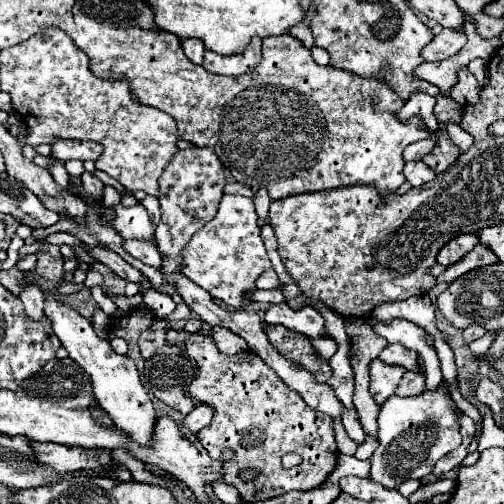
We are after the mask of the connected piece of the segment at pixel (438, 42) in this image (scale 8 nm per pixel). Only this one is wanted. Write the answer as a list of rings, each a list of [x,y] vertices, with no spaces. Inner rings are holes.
[[[445,28],[441,34],[437,34],[431,44],[427,44],[427,48],[423,48],[423,58],[427,62],[437,62],[443,58],[449,58],[453,54],[457,54],[467,42],[467,36],[463,30],[453,30],[453,28]]]

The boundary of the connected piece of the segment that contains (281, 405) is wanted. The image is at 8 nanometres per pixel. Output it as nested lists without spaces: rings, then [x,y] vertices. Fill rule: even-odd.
[[[195,332],[185,340],[185,354],[197,362],[197,376],[187,392],[215,410],[209,426],[197,436],[213,458],[221,458],[225,450],[235,454],[233,460],[223,462],[225,482],[233,484],[245,502],[281,496],[291,490],[313,490],[325,482],[337,464],[331,416],[309,408],[255,352],[245,350],[229,356],[219,352],[211,334]],[[291,452],[301,456],[301,464],[283,468],[281,458]],[[243,470],[257,470],[257,476],[245,482],[241,480]]]

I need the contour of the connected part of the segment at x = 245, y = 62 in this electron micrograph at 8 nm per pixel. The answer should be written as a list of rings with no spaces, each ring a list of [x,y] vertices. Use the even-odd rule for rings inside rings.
[[[253,40],[253,44],[249,44],[247,56],[219,56],[217,52],[207,50],[203,66],[213,74],[239,76],[245,72],[253,72],[259,62],[261,62],[261,40]]]

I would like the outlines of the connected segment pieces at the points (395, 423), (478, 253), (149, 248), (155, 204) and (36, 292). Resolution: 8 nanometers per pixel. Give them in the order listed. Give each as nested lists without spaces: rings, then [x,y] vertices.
[[[441,386],[435,392],[423,392],[421,396],[391,396],[379,412],[379,446],[371,456],[369,478],[389,490],[399,488],[407,480],[427,480],[437,460],[461,444],[455,406],[457,404]]]
[[[477,244],[467,256],[463,256],[457,264],[453,264],[453,266],[449,266],[439,278],[437,278],[437,282],[451,282],[451,280],[457,280],[459,276],[463,276],[465,272],[469,272],[469,270],[475,270],[475,268],[481,268],[481,266],[487,266],[487,264],[495,264],[497,262],[497,258],[495,258],[495,254],[491,252],[491,248],[489,246],[485,246],[485,244]]]
[[[125,240],[123,248],[143,264],[149,264],[153,268],[161,266],[161,254],[157,250],[157,244],[151,240]]]
[[[147,196],[145,200],[143,200],[143,206],[147,208],[147,212],[149,212],[149,218],[151,218],[153,224],[155,226],[160,222],[160,204],[157,198],[153,198],[153,196]]]
[[[29,288],[29,292],[21,292],[19,298],[23,300],[25,306],[25,314],[29,316],[29,320],[41,320],[43,312],[41,312],[41,290],[39,288]]]

